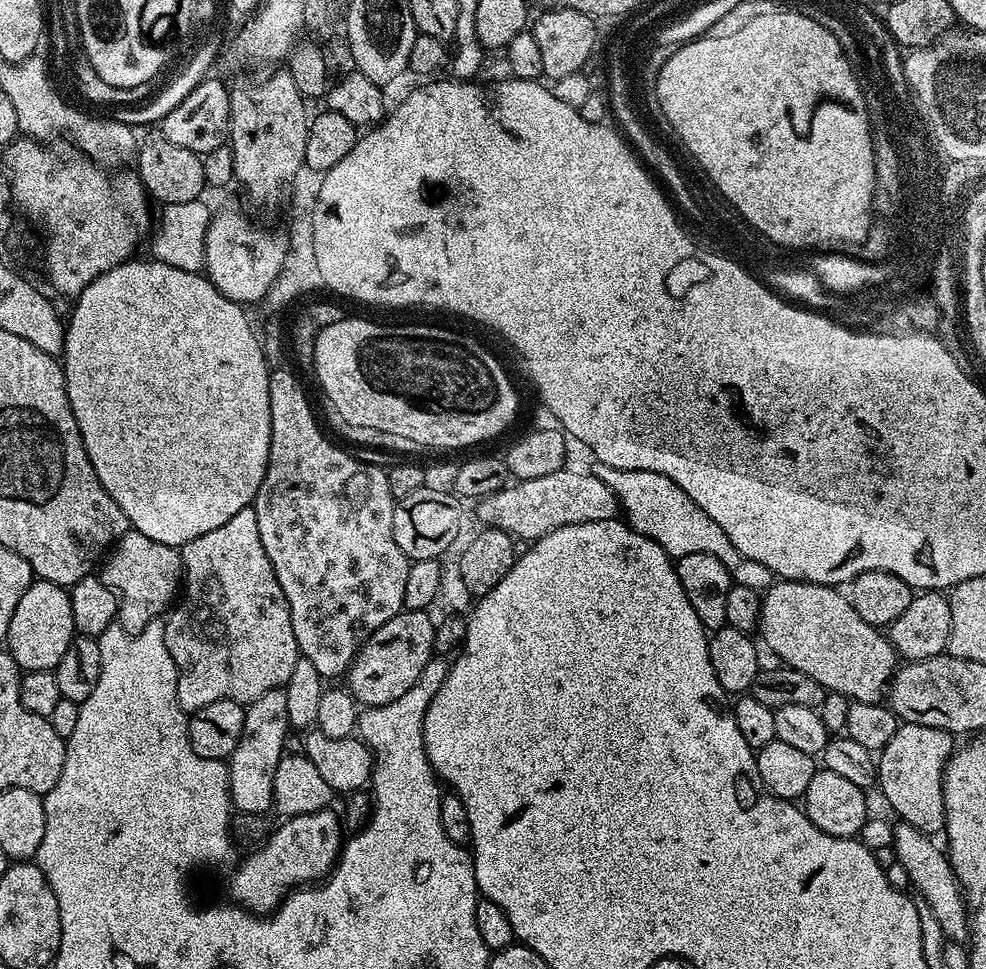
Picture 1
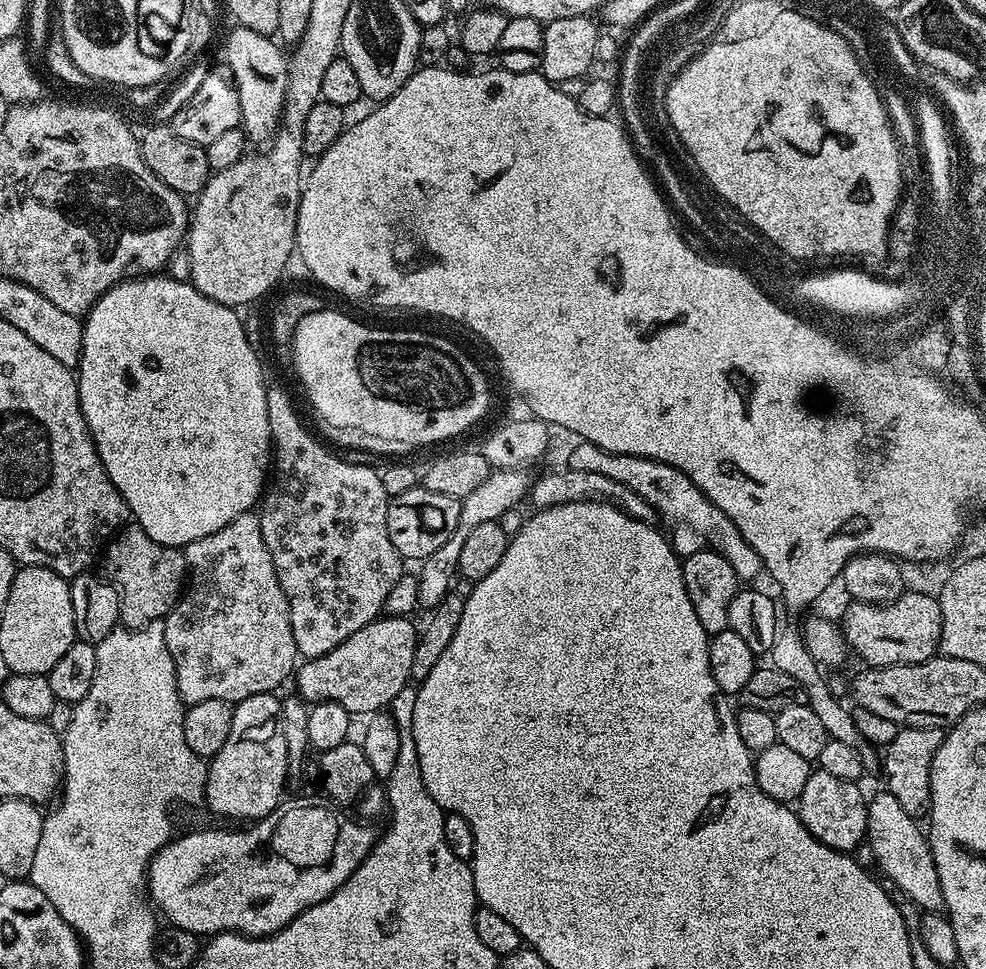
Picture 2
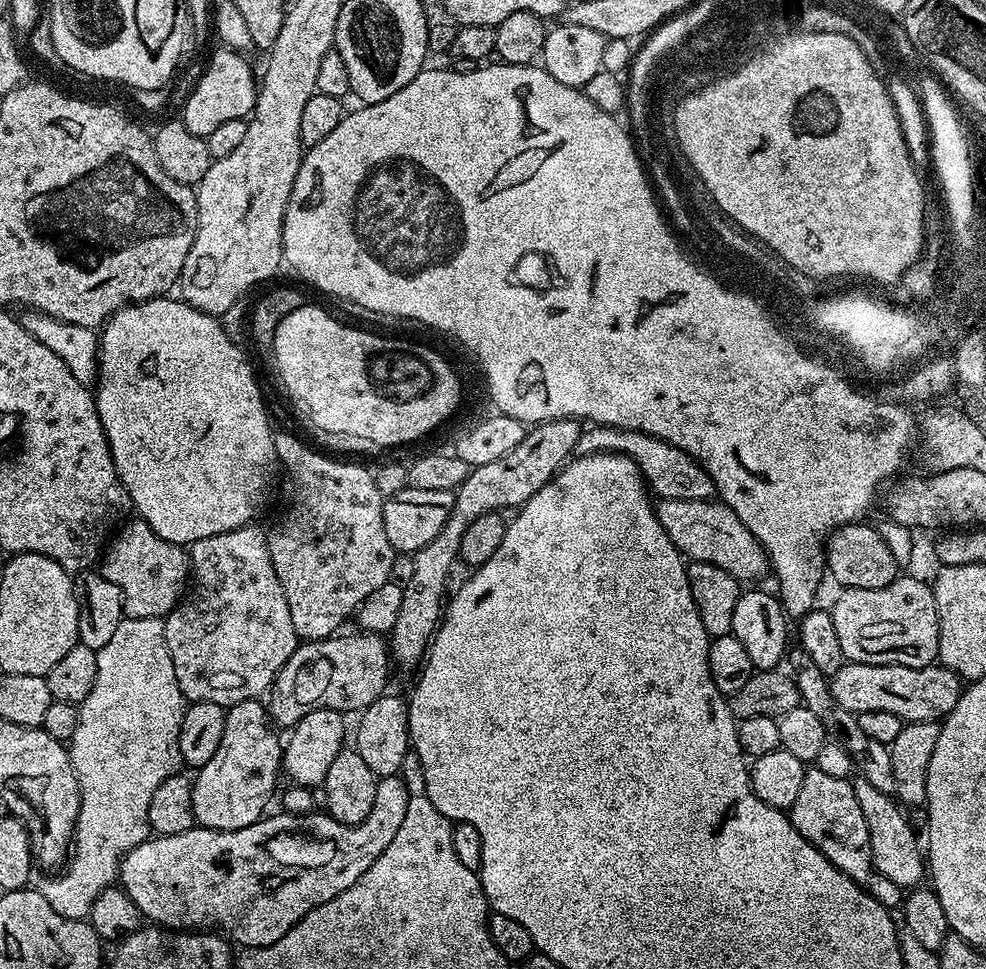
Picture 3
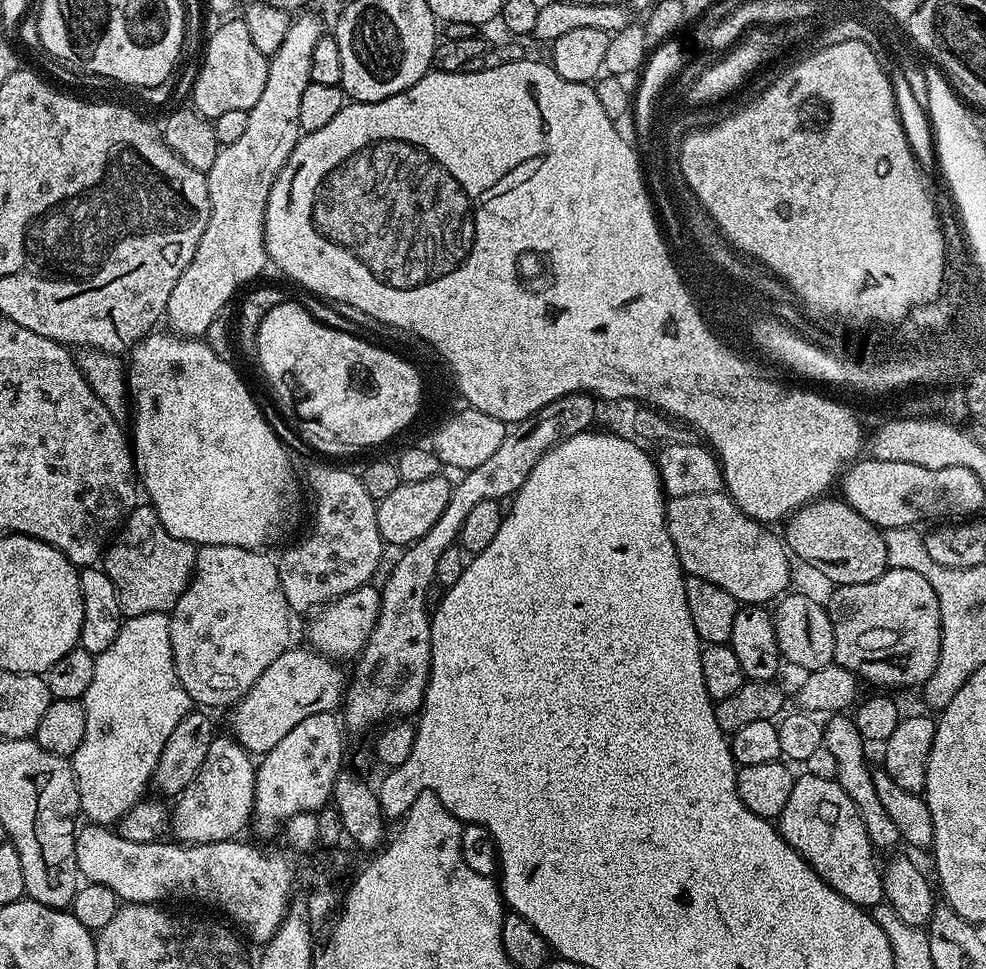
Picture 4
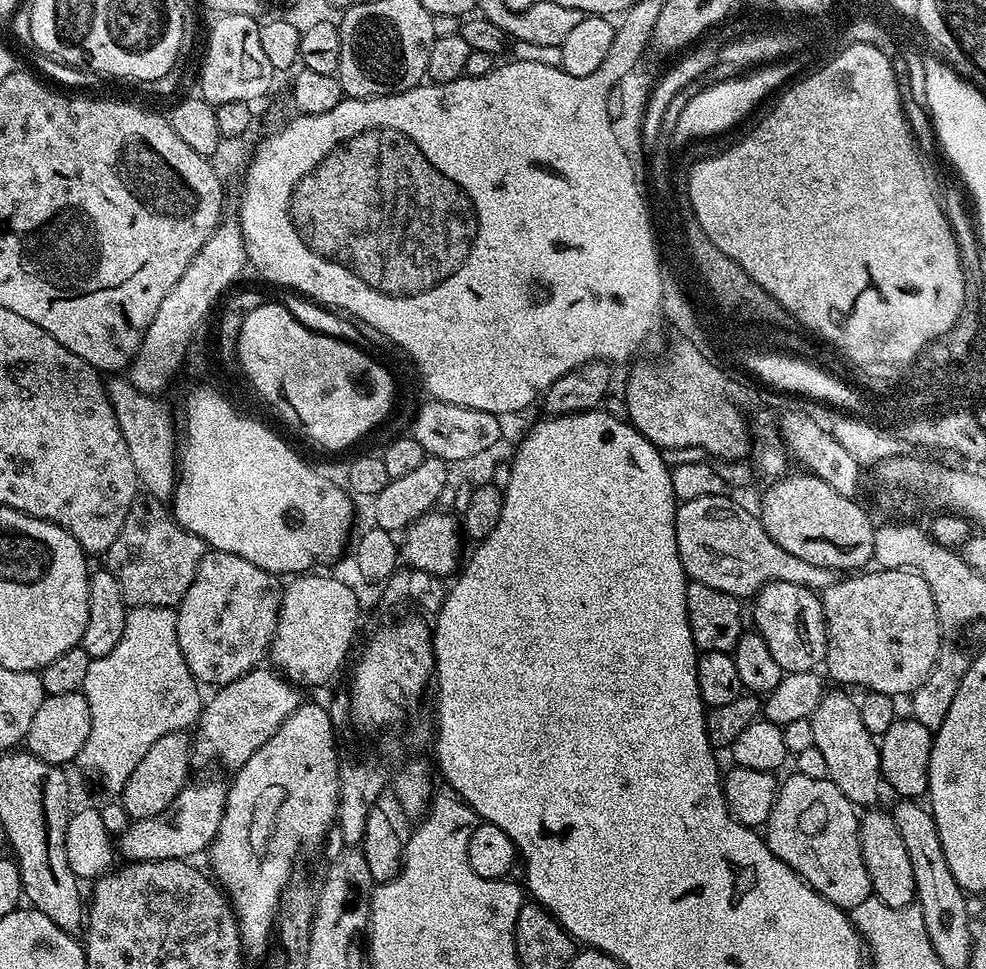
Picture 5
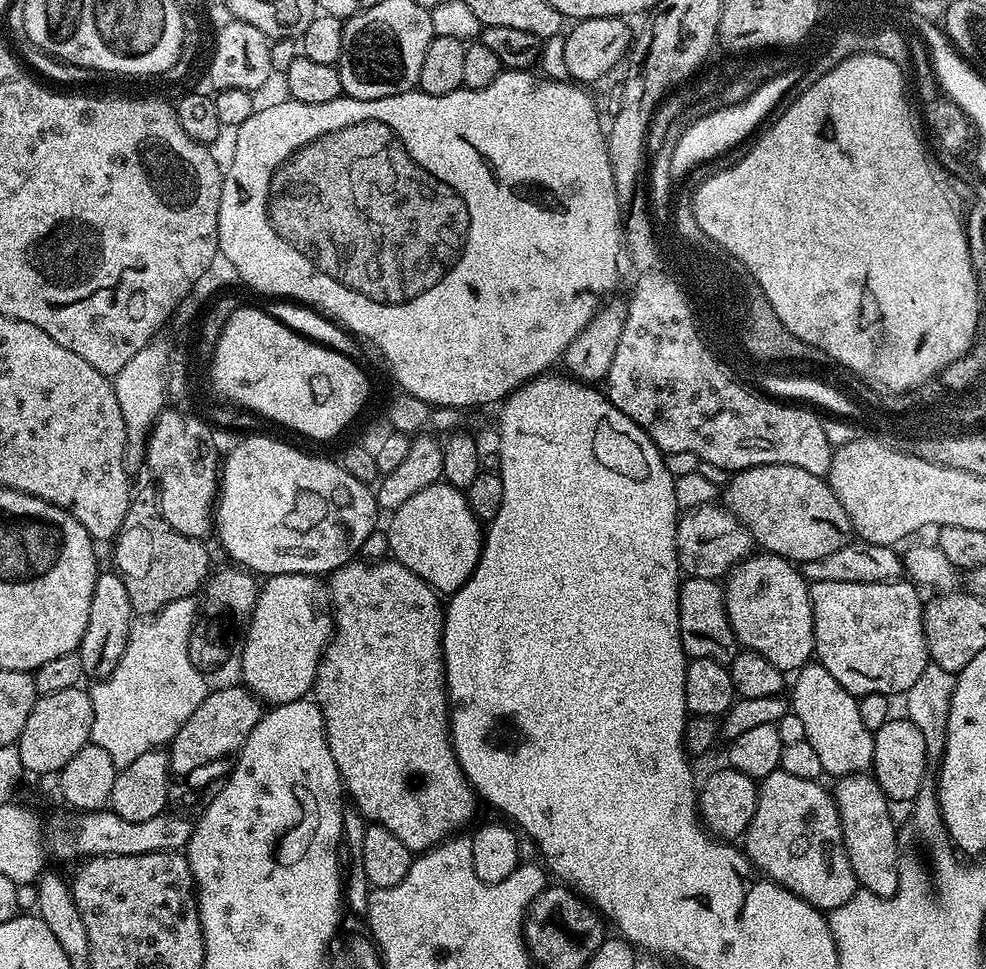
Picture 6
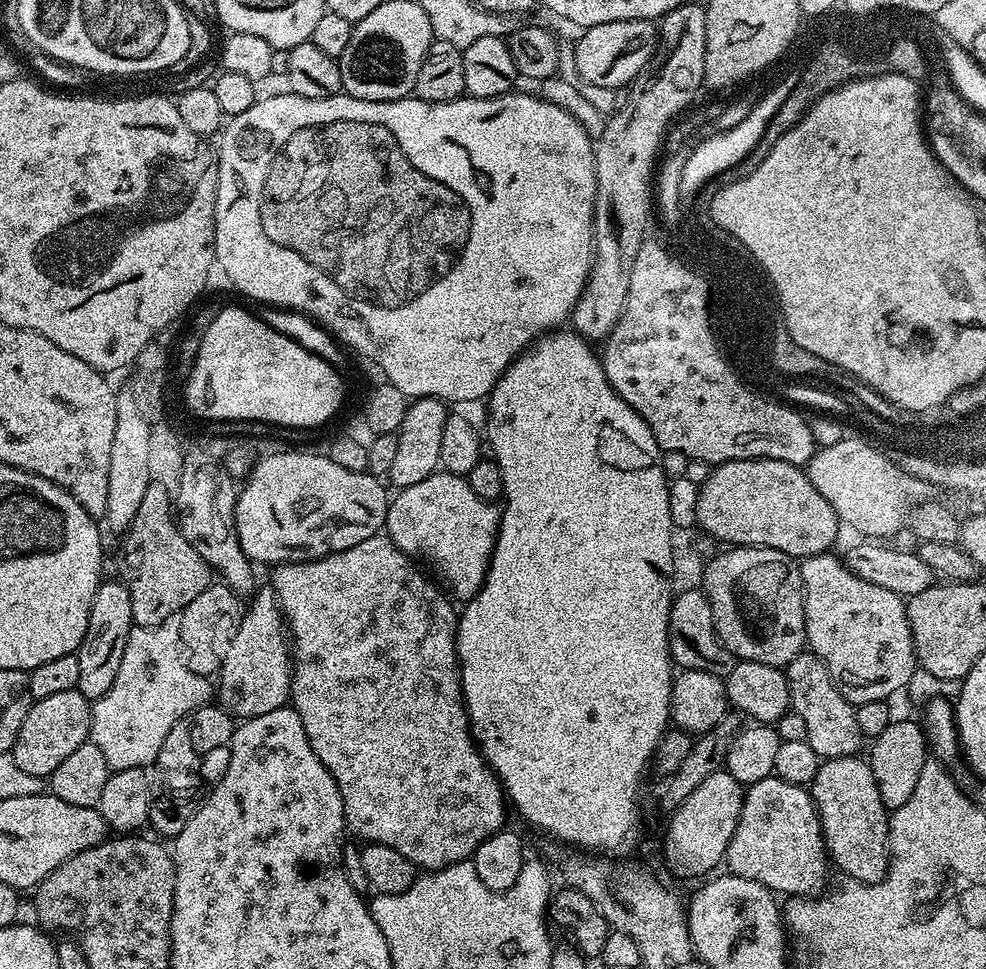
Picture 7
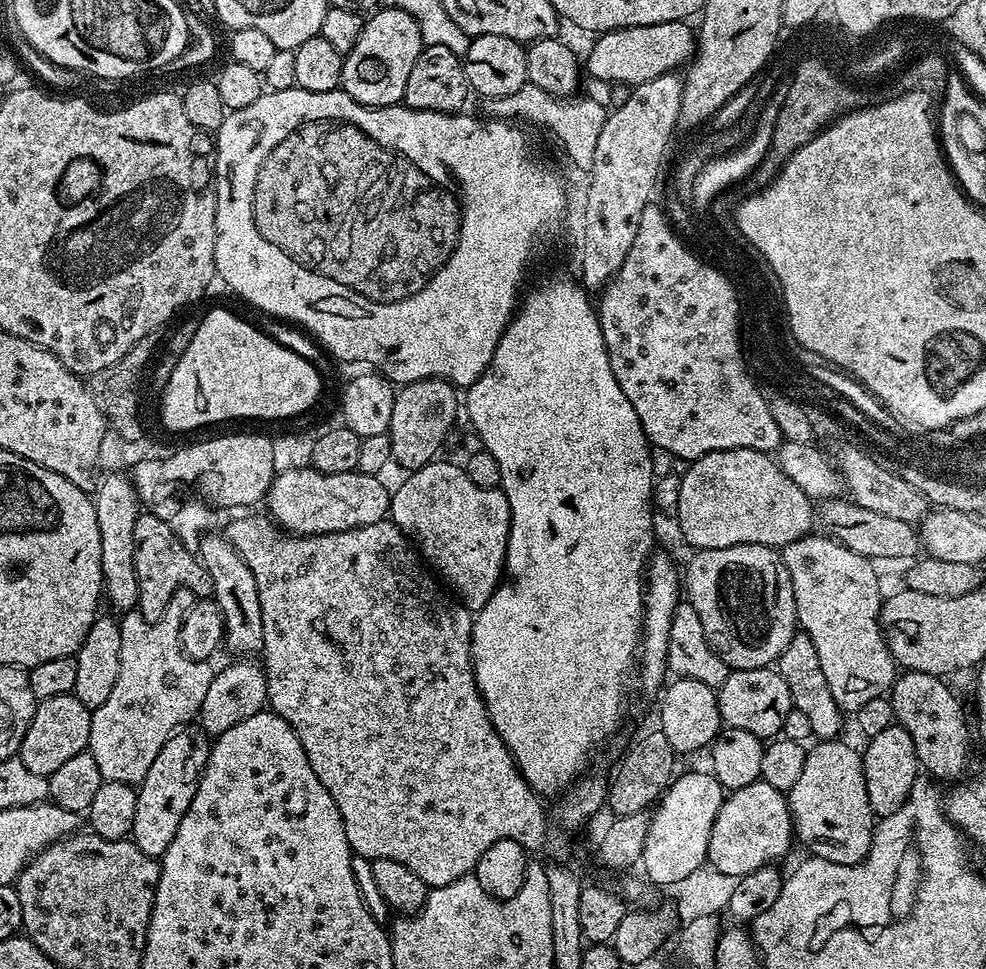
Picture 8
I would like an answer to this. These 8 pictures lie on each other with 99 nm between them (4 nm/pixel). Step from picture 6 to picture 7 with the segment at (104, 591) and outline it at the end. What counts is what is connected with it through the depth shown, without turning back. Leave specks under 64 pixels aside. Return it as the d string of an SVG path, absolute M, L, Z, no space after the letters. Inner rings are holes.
M105 579L96 588L86 634L74 653L78 658L76 690L89 701L95 702L102 694L106 694L106 690L110 690L110 686L114 686L114 678L118 678L118 666L122 666L122 654L126 654L126 638L130 638L133 627L128 587L119 579Z

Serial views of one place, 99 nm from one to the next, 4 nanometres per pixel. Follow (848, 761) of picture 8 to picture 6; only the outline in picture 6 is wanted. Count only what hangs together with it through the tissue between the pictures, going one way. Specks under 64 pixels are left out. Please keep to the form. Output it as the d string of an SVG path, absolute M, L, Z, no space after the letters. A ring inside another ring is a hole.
M841 776L835 781L834 795L838 818L842 822L842 838L856 883L875 896L892 896L898 890L900 877L900 844L896 841L896 824L892 821L890 801L878 786L875 776Z

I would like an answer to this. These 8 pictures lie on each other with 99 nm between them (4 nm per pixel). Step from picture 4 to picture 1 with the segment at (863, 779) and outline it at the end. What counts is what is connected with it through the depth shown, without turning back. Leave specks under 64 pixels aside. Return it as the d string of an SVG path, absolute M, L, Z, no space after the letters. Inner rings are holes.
M903 822L897 823L897 825L898 825L897 828L894 829L892 832L892 848L894 851L896 851L896 860L898 863L900 863L901 870L904 871L906 875L908 875L909 882L912 883L914 887L916 887L917 893L915 892L915 895L919 897L919 899L922 901L922 904L923 904L922 899L924 899L925 905L923 904L923 907L926 909L926 912L927 912L926 907L928 907L929 914L932 915L934 919L936 919L937 926L940 927L941 930L944 931L946 935L948 935L947 939L949 941L952 942L967 941L968 940L968 906L967 904L964 903L964 893L960 891L960 884L959 882L956 881L956 875L954 874L954 870L952 869L952 864L950 863L950 861L948 861L947 855L945 855L945 853L942 851L941 845L939 848L939 846L936 845L934 841L932 841L935 839L933 839L933 837L929 835L929 833L923 832L922 830L918 830L914 826L910 826L909 824L905 824Z

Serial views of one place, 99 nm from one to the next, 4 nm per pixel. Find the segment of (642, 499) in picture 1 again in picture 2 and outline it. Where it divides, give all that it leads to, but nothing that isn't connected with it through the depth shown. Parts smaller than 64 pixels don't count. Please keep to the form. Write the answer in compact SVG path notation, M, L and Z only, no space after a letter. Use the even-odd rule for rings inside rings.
M580 440L572 448L572 453L566 462L569 469L584 469L594 474L605 475L606 478L620 482L629 487L634 494L641 495L652 507L653 513L660 516L672 527L670 539L672 549L676 555L683 558L703 552L709 546L711 551L722 554L730 566L734 566L736 577L742 582L752 582L759 572L765 571L764 563L758 558L754 546L742 538L738 526L730 522L730 518L698 486L694 484L681 468L675 468L672 464L658 462L651 458L631 456L630 454L614 454L610 450L604 450L602 446L594 446L589 440Z

